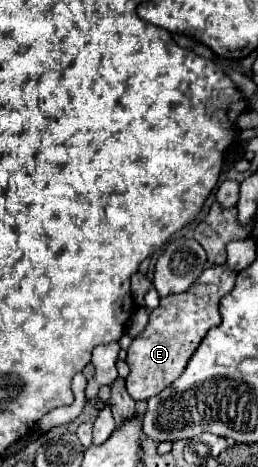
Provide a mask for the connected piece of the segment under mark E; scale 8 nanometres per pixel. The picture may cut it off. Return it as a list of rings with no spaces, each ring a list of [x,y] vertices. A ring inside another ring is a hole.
[[[210,266],[186,292],[160,298],[160,306],[150,312],[146,330],[132,340],[126,354],[126,362],[130,366],[126,390],[136,402],[146,402],[150,396],[168,388],[184,372],[206,332],[220,324],[218,304],[220,298],[234,288],[236,276],[238,274],[228,266]]]

